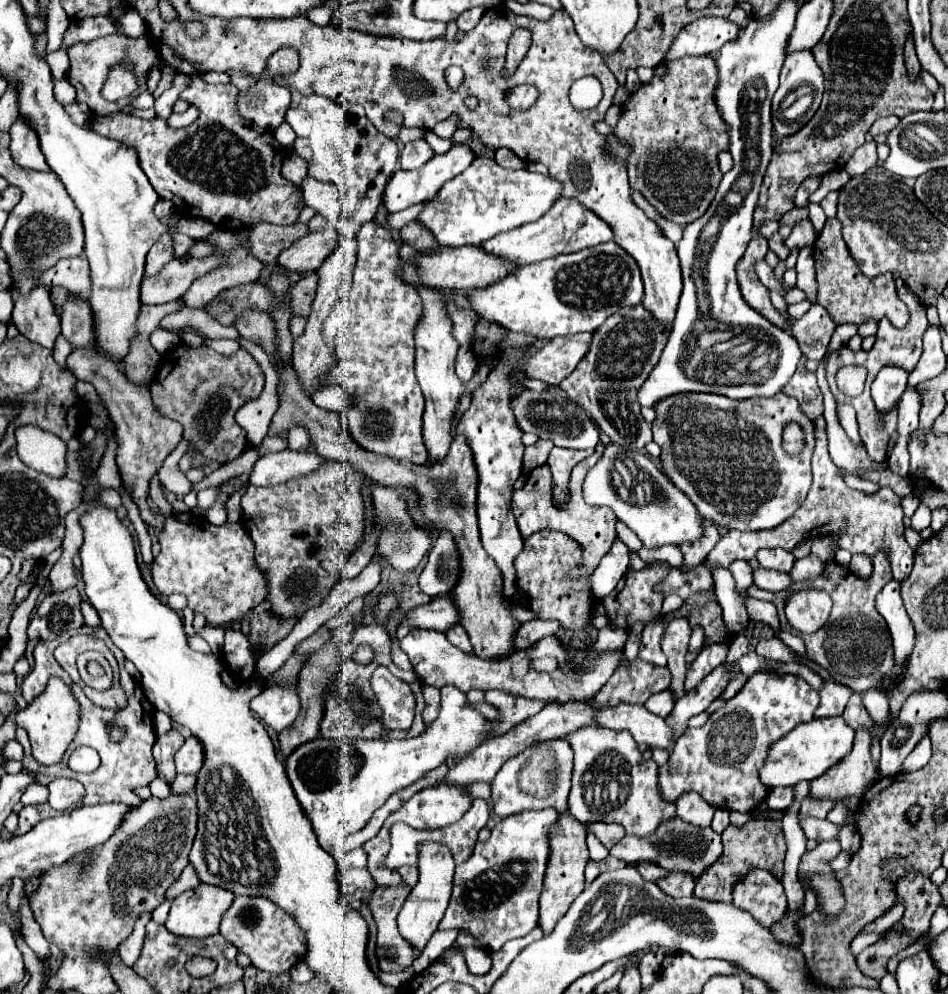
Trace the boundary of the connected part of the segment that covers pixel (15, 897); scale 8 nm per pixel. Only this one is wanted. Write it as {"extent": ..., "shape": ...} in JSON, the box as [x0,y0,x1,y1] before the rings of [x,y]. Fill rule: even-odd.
{"extent":[9,877,23,913],"shape":[[[15,877],[15,879],[11,879],[11,893],[9,893],[9,909],[15,913],[19,911],[21,895],[23,895],[23,879]]]}

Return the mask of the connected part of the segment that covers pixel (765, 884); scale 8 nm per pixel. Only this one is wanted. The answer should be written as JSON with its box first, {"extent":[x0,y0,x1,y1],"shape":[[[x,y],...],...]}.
{"extent":[733,867,787,927],"shape":[[[757,867],[733,885],[733,905],[751,913],[763,927],[771,927],[787,913],[781,881],[767,869]]]}

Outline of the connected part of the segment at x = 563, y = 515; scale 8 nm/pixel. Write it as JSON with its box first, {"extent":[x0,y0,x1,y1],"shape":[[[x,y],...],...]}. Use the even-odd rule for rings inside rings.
{"extent":[511,439,615,577],"shape":[[[539,439],[535,445],[525,447],[525,457],[523,457],[523,473],[529,475],[527,483],[523,485],[523,489],[513,493],[513,501],[511,501],[511,509],[513,515],[517,519],[519,531],[523,537],[529,537],[541,529],[555,529],[555,531],[563,531],[569,533],[571,537],[575,537],[575,541],[581,543],[581,547],[585,549],[585,557],[583,557],[583,569],[575,569],[571,573],[571,577],[583,577],[595,571],[595,567],[599,565],[601,557],[609,551],[613,539],[615,539],[615,513],[609,507],[591,507],[585,503],[583,499],[582,485],[583,479],[587,472],[599,461],[600,455],[595,452],[595,455],[583,459],[572,470],[570,477],[570,498],[569,503],[565,507],[555,507],[555,503],[551,501],[551,471],[547,464],[549,453],[555,445],[551,441],[543,441]],[[537,467],[537,469],[535,469]]]}

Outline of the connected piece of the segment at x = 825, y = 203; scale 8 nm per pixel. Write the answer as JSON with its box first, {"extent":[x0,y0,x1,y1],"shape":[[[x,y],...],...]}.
{"extent":[821,191,839,217],"shape":[[[831,191],[823,201],[821,201],[821,207],[825,211],[827,217],[835,217],[835,211],[837,211],[837,197],[839,193],[837,191]]]}

